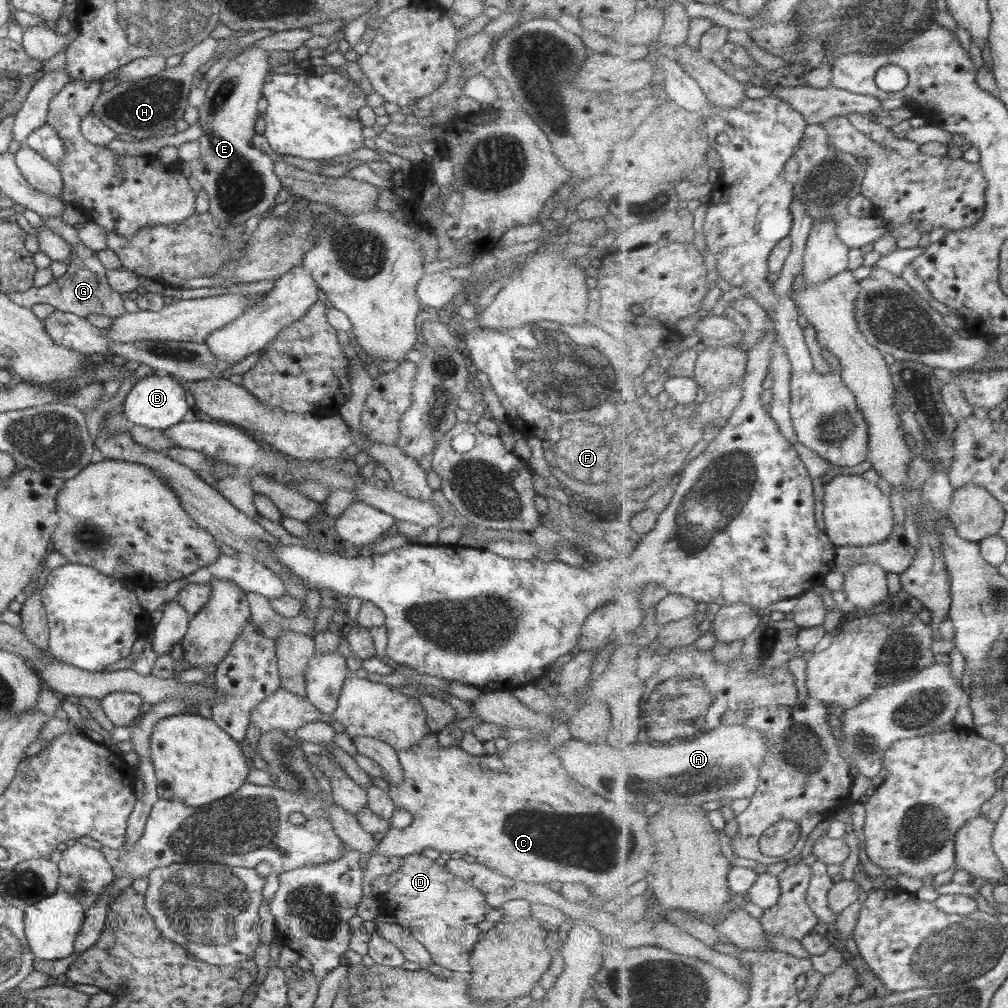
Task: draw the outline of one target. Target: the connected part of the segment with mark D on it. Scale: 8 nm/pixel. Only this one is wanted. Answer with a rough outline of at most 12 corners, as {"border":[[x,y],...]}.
{"border":[[400,857],[379,911],[453,974],[471,972],[486,890]]}

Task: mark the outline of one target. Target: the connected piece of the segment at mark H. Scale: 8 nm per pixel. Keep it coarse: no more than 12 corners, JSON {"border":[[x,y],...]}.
{"border":[[208,36],[155,76],[100,91],[91,115],[116,134],[163,134],[182,118]]}

